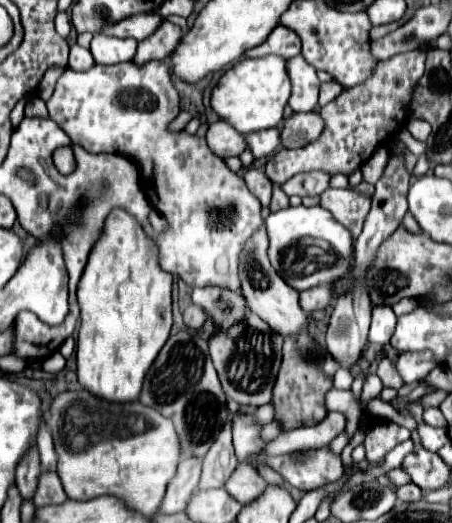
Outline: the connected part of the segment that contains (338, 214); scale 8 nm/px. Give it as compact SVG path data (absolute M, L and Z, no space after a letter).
M327 188L321 194L321 206L325 210L329 210L333 214L333 218L337 222L341 222L353 234L353 238L357 238L357 234L361 234L365 214L369 212L369 202L371 202L371 198L367 198L365 194L355 192L355 190Z

